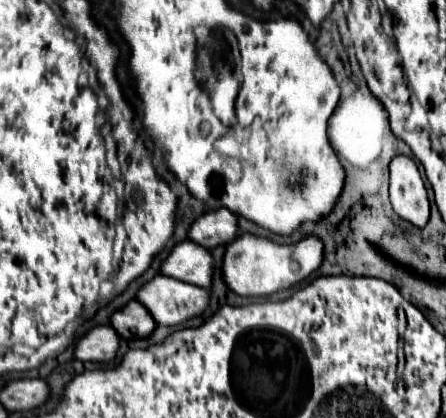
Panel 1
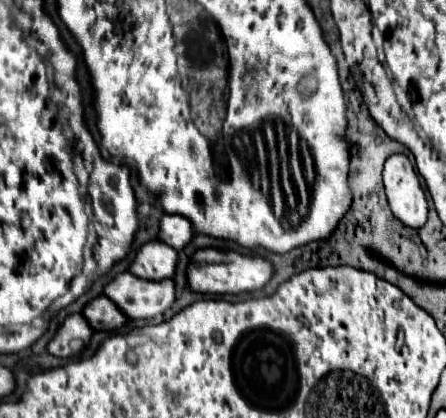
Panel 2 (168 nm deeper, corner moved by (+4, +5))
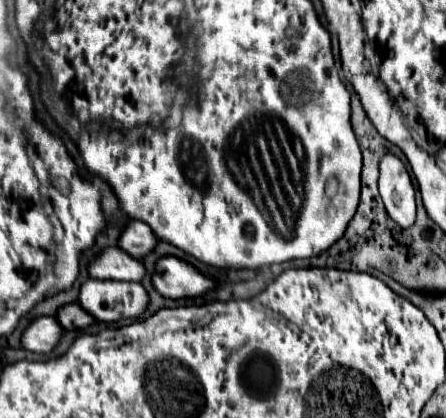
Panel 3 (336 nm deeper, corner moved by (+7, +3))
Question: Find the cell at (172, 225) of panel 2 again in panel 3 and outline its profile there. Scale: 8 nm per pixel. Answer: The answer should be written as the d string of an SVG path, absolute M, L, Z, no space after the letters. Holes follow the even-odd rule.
M129 221L117 241L117 247L123 249L127 255L133 255L135 259L141 259L151 253L155 245L157 237L153 235L151 227L147 227L143 221Z

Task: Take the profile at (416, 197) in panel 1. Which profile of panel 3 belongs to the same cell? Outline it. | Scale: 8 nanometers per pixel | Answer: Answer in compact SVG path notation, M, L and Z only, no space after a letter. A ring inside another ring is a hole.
M393 153L383 155L379 161L379 195L389 217L399 227L415 223L415 189L405 165Z

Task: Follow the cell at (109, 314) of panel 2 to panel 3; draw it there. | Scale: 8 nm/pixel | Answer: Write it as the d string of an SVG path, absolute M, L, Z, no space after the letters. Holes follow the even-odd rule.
M77 303L63 305L63 307L57 311L55 319L59 319L61 325L63 325L63 329L67 329L67 331L85 329L85 327L89 327L91 323L95 323L95 319L93 319L87 311L83 311Z

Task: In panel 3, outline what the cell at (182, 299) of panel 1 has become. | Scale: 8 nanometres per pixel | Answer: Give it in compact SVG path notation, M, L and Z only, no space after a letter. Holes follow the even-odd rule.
M87 279L81 283L77 303L97 321L117 321L137 317L147 307L147 291L139 283Z

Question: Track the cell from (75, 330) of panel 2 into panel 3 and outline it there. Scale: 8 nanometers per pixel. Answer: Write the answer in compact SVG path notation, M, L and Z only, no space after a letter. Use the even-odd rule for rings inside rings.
M37 317L23 331L21 345L35 353L49 353L57 345L61 333L63 333L63 329L55 317Z

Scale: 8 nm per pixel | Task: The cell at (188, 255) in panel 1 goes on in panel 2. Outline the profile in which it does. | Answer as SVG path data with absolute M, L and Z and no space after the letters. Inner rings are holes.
M150 241L138 249L136 259L130 267L130 273L142 279L160 281L160 279L168 279L176 275L178 261L180 261L178 251L172 249L168 243Z

